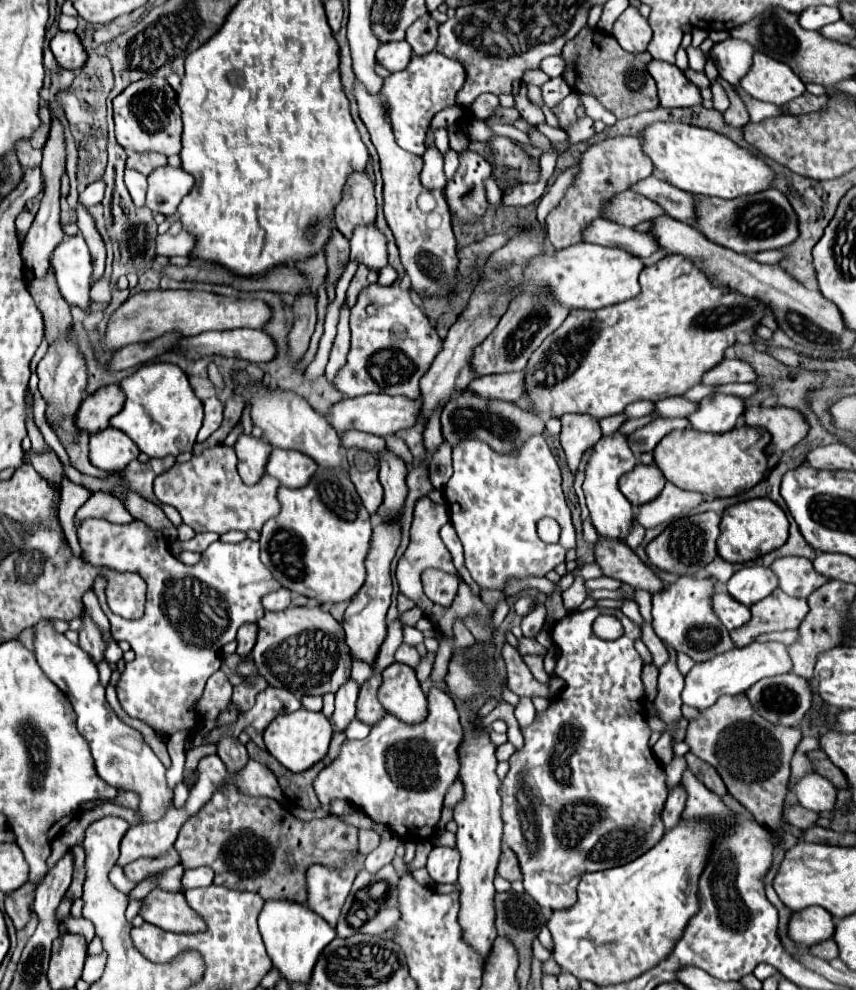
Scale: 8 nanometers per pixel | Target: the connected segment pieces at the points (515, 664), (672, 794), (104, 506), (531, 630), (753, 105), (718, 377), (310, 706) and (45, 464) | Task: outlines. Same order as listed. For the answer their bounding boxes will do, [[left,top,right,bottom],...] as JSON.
[[501,643,553,699],[661,785,687,831],[77,491,131,523],[521,603,545,639],[735,85,781,123],[703,359,757,385],[301,695,323,712],[29,451,65,485]]

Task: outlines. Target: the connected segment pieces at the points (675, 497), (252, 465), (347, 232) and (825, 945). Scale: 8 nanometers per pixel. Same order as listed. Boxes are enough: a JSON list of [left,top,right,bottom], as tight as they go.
[[637,483,703,529],[235,435,271,485],[335,171,375,237],[809,939,839,961]]

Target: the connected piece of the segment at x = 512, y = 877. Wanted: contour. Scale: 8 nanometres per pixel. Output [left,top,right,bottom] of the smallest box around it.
[497,845,521,881]

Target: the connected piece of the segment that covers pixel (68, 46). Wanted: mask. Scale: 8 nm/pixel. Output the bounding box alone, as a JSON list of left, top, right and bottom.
[51,31,87,71]

